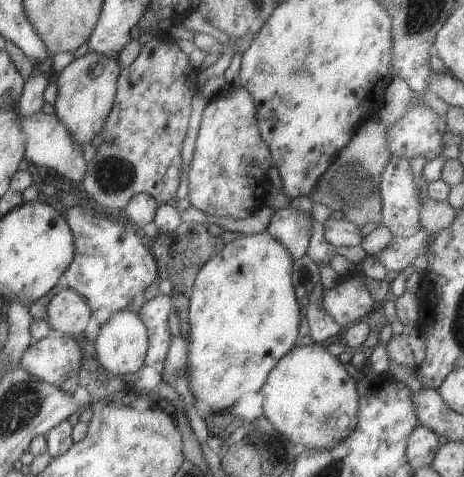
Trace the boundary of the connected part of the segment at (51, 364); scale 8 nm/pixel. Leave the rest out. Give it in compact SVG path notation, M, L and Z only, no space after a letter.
M75 336L43 337L26 347L19 366L50 385L59 386L65 379L78 375L81 359L79 343Z

